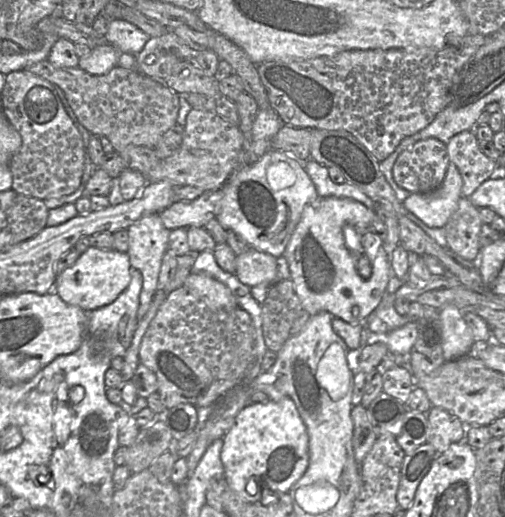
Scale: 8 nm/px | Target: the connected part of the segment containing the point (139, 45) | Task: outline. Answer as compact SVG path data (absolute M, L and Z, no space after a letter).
M120 19L109 22L105 34L106 43L114 46L121 54L137 56L151 37L135 25Z

